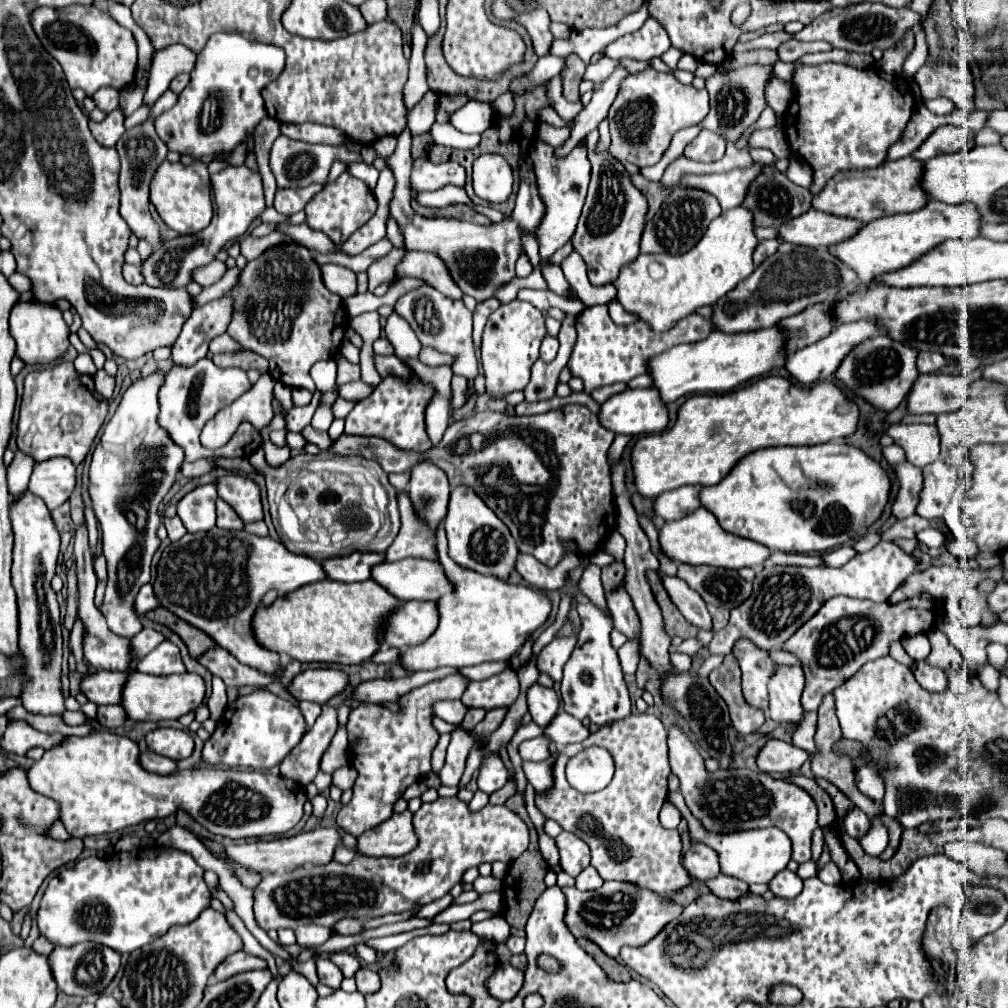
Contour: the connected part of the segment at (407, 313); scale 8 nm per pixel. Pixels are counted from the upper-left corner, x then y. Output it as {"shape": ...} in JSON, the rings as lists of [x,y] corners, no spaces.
{"shape":[[[414,288],[412,292],[408,292],[406,296],[402,296],[394,310],[410,324],[410,328],[416,332],[418,340],[422,342],[422,346],[432,346],[438,352],[446,352],[450,356],[454,356],[454,364],[452,370],[454,374],[462,374],[468,378],[468,398],[472,396],[474,390],[474,376],[478,374],[478,360],[474,354],[474,342],[472,342],[472,312],[466,310],[464,302],[456,302],[446,298],[444,294],[440,294],[438,290],[424,290],[422,298],[428,304],[420,304],[420,288]]]}

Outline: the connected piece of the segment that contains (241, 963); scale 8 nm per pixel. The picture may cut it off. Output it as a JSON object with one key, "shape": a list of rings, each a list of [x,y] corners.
{"shape":[[[234,952],[234,956],[228,956],[216,970],[214,970],[214,980],[220,982],[220,980],[226,980],[234,974],[240,974],[240,972],[246,972],[246,970],[256,970],[256,968],[266,968],[266,962],[262,958],[256,958],[256,956],[250,956],[246,952]]]}

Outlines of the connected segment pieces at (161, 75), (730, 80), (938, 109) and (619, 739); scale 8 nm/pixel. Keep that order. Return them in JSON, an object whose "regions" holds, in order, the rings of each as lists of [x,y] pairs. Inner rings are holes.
{"regions":[[[[184,44],[160,48],[154,52],[152,68],[148,74],[148,88],[144,92],[144,106],[152,106],[170,86],[170,80],[182,72],[192,72],[196,54]]],[[[746,66],[746,68],[730,70],[726,76],[714,74],[712,78],[708,78],[706,88],[710,94],[710,112],[700,124],[700,128],[720,132],[720,136],[732,144],[740,140],[746,128],[750,128],[766,108],[764,88],[770,80],[770,72],[772,72],[772,66]]],[[[946,98],[928,100],[928,102],[924,102],[924,104],[926,104],[926,108],[928,108],[930,112],[934,112],[934,114],[952,114],[952,110],[954,110],[954,104],[952,104],[950,100],[946,100]]],[[[630,714],[626,720],[618,720],[614,724],[602,726],[600,730],[592,732],[584,742],[580,744],[570,744],[560,750],[560,756],[554,764],[554,788],[546,794],[540,796],[536,794],[536,804],[544,812],[546,818],[556,820],[564,830],[574,832],[580,836],[592,850],[592,866],[598,870],[598,874],[604,880],[622,880],[622,882],[634,882],[638,886],[656,890],[658,894],[674,894],[678,888],[684,888],[690,884],[690,878],[686,870],[682,868],[682,840],[678,830],[666,830],[660,820],[658,812],[668,796],[668,774],[670,774],[670,764],[668,764],[668,730],[664,724],[652,716],[652,714]],[[586,746],[604,746],[612,758],[614,758],[614,778],[612,782],[594,794],[582,794],[574,788],[570,788],[564,768],[566,762],[572,758],[572,754],[580,752]]]]}

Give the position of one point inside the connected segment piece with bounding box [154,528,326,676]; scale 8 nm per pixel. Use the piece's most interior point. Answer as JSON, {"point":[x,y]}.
{"point":[215,580]}

